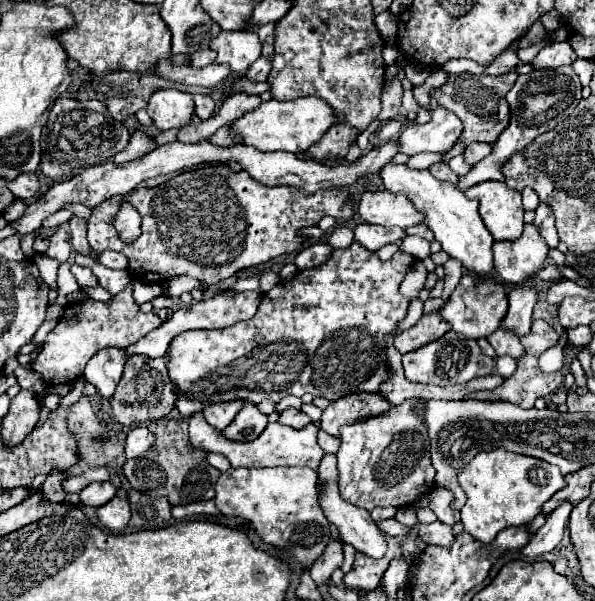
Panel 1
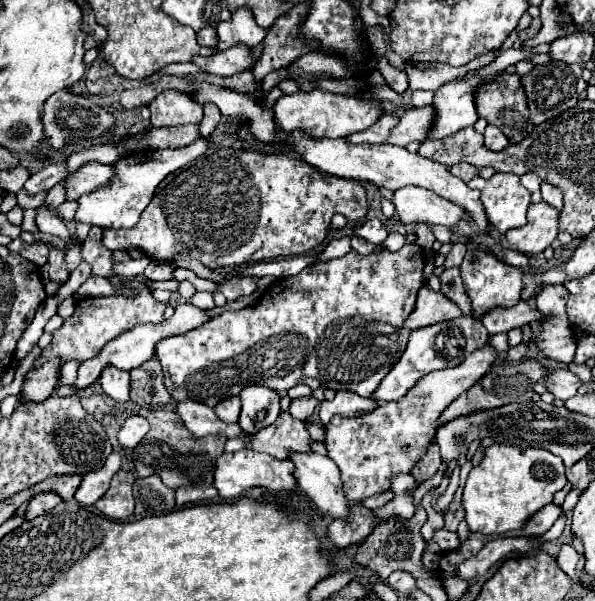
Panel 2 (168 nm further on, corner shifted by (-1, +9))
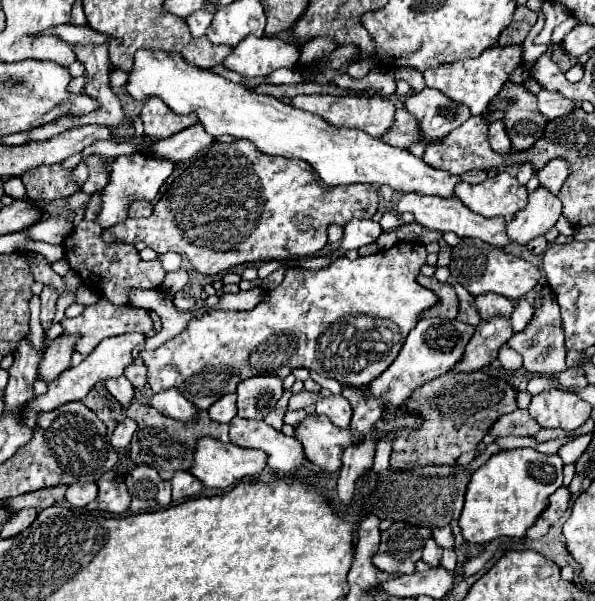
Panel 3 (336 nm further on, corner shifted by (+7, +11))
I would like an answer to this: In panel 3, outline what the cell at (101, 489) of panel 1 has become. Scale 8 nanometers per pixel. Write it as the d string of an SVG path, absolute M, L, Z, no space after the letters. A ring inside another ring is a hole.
M76 483L76 485L70 485L66 489L66 501L72 505L72 507L86 507L90 501L96 499L96 483Z

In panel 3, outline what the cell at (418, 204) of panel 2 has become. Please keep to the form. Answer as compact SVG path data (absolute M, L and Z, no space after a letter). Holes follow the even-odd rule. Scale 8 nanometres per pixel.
M408 193L398 201L398 213L414 213L416 215L416 223L420 223L426 229L436 229L436 231L452 231L458 237L478 237L490 245L496 247L506 247L512 243L512 239L506 233L506 219L504 217L482 217L476 215L474 211L470 211L458 197L434 197L434 195L416 195L416 193Z

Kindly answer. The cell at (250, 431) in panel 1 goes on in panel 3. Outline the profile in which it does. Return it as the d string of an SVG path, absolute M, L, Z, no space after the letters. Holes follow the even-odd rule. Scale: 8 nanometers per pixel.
M260 375L238 385L238 415L246 419L264 419L282 395L282 379L276 375Z

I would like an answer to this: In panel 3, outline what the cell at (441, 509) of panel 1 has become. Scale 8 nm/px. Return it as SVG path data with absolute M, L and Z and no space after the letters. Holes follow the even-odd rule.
M442 527L442 529L434 529L434 541L438 543L438 547L442 549L454 549L454 535L450 527Z

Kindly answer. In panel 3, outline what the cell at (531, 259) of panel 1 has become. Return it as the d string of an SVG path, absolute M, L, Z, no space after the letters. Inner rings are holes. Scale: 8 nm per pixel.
M538 187L528 193L528 205L514 215L508 223L508 235L512 241L526 245L538 235L544 235L562 215L562 203L548 189Z

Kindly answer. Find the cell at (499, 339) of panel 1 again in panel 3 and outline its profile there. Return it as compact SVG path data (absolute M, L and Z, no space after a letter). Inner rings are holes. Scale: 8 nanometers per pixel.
M482 293L480 297L476 297L476 307L478 307L482 319L490 319L494 315L508 317L510 311L514 309L514 305L506 297L500 297L498 293Z

